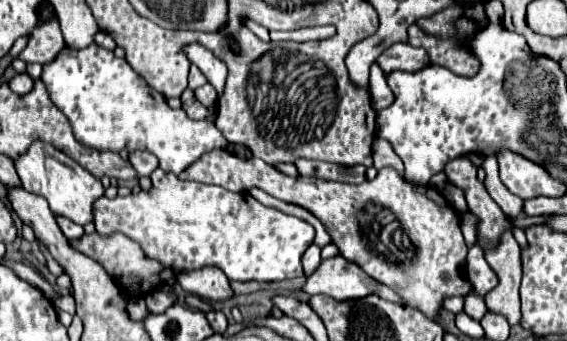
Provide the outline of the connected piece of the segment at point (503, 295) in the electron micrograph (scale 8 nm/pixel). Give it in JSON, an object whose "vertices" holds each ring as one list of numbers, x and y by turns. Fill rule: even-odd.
{"vertices":[[499,245,497,255,491,255,489,263,497,263,499,285,485,295,489,311,505,315,511,325,519,323,519,283,521,283,521,247]]}

